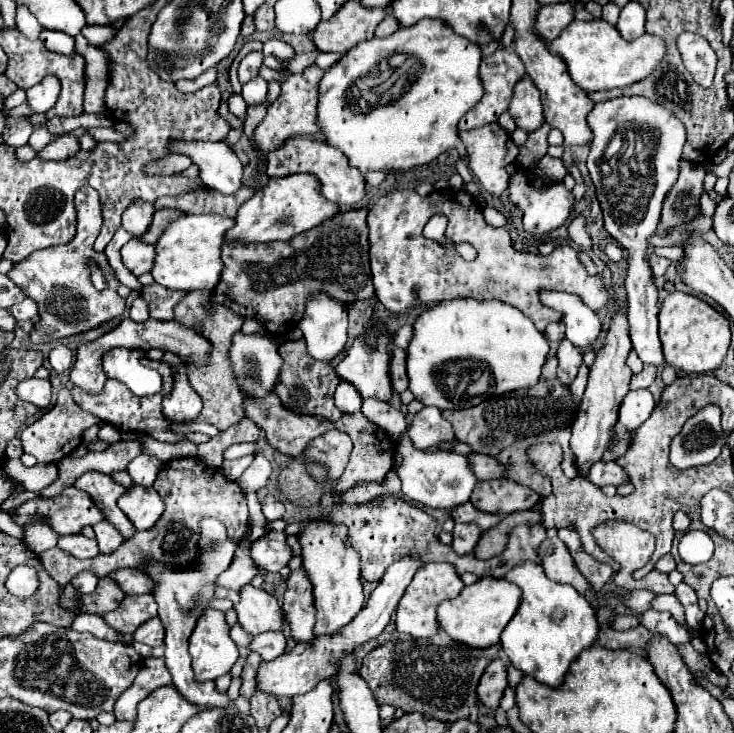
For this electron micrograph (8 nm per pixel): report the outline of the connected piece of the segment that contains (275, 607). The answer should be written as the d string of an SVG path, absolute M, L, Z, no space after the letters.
M245 585L241 589L241 601L235 605L239 623L251 635L265 631L283 631L285 615L279 601L263 589Z

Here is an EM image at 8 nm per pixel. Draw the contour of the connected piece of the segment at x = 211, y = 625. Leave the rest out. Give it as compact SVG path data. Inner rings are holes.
M203 611L189 637L189 653L193 657L197 681L213 681L231 671L239 651L229 637L229 625L223 611Z

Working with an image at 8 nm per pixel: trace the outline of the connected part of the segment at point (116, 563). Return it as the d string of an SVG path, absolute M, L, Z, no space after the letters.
M197 457L173 459L163 465L159 471L153 487L165 501L165 513L155 523L155 527L147 531L137 531L133 539L127 539L117 551L111 555L97 555L89 561L79 561L69 553L53 547L41 553L41 563L45 571L59 583L61 589L79 573L79 571L93 571L97 577L107 577L111 571L121 567L135 567L141 569L141 559L157 559L161 563L171 563L171 567L191 567L201 555L199 539L201 539L201 521L203 519L217 519L227 527L229 539L243 539L249 531L249 510L245 494L235 481L225 479L219 469L205 465Z

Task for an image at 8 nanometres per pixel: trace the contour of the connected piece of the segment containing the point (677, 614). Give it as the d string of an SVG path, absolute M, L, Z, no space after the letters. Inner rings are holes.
M657 595L657 599L653 599L651 605L659 605L661 611L669 611L679 623L685 625L685 619L683 619L683 607L681 607L681 603L677 601L675 595Z

